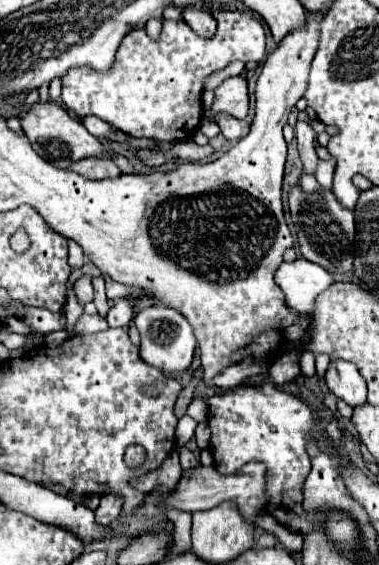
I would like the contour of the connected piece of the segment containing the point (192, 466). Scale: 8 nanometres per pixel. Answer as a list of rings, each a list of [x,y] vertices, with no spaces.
[[[181,447],[181,467],[183,467],[183,475],[175,487],[175,491],[161,501],[161,505],[165,509],[177,509],[177,511],[207,511],[223,501],[237,501],[239,503],[239,511],[243,513],[245,519],[255,521],[255,517],[265,509],[267,501],[267,493],[265,493],[265,483],[267,483],[267,467],[263,463],[247,463],[243,465],[239,471],[235,471],[233,475],[221,475],[217,469],[205,469],[203,465],[197,463],[195,455],[191,449]]]

